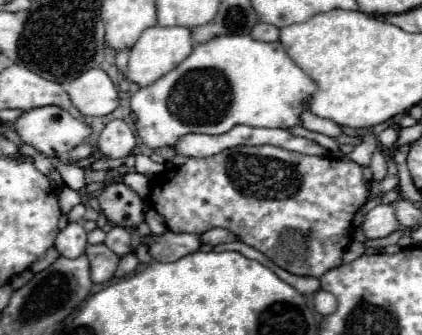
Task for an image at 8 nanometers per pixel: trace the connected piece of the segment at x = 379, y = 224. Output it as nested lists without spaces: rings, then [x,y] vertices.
[[[379,204],[375,206],[363,220],[363,232],[367,238],[383,238],[395,230],[401,228],[401,224],[395,218],[393,204]]]

